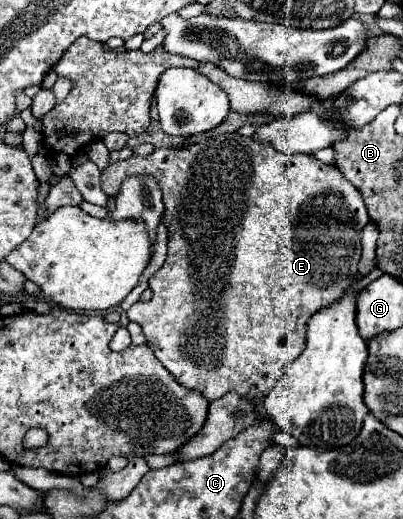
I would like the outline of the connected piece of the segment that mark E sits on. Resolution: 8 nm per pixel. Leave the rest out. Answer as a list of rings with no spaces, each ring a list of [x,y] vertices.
[[[237,132],[207,138],[205,142],[197,142],[180,150],[155,149],[149,158],[135,156],[135,158],[115,162],[101,174],[103,192],[113,198],[117,194],[119,184],[131,174],[151,174],[155,176],[155,180],[163,190],[163,204],[165,204],[163,216],[169,230],[169,254],[165,264],[149,278],[149,288],[153,290],[153,298],[149,302],[137,302],[135,306],[131,306],[125,312],[127,318],[131,322],[137,322],[143,328],[147,344],[151,346],[155,356],[179,380],[179,384],[185,384],[185,388],[203,392],[207,400],[217,400],[229,390],[235,390],[247,398],[263,400],[263,396],[269,394],[273,384],[285,374],[289,364],[293,364],[297,356],[303,352],[309,318],[319,310],[325,310],[331,304],[339,302],[357,276],[357,264],[361,256],[361,234],[363,234],[363,226],[369,222],[361,192],[351,182],[347,182],[337,168],[329,164],[309,158],[307,154],[291,156],[291,154],[277,152],[273,146],[259,144],[253,138],[241,138],[241,134]]]

